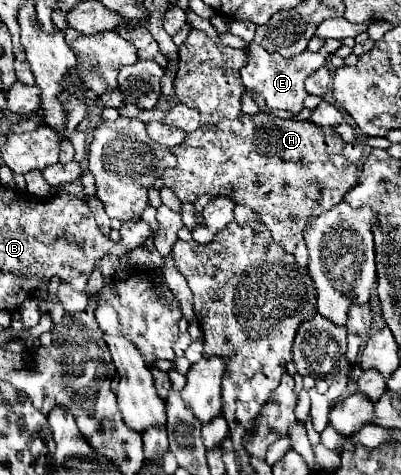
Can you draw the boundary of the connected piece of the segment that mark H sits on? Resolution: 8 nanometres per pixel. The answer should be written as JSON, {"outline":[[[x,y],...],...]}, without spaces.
{"outline":[[[266,112],[256,116],[240,114],[234,120],[222,120],[214,130],[198,128],[186,136],[184,144],[170,148],[178,164],[174,168],[166,168],[160,180],[180,198],[180,202],[194,202],[198,196],[210,194],[226,196],[234,204],[252,208],[258,214],[258,220],[270,230],[272,238],[282,244],[286,252],[294,252],[310,224],[310,218],[342,202],[344,194],[358,178],[356,164],[342,156],[342,148],[344,140],[332,128],[314,126],[304,120],[282,120]]]}

